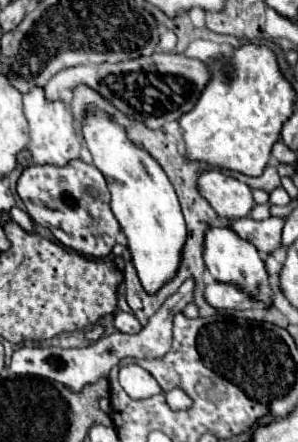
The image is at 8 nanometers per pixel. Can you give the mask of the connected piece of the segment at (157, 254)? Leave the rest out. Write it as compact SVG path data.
M101 110L89 112L81 126L85 144L93 154L93 164L103 172L109 192L111 210L127 236L133 266L147 294L157 294L181 266L181 250L185 246L187 230L177 194L165 176L163 168L145 152L133 146L125 130L115 124Z

